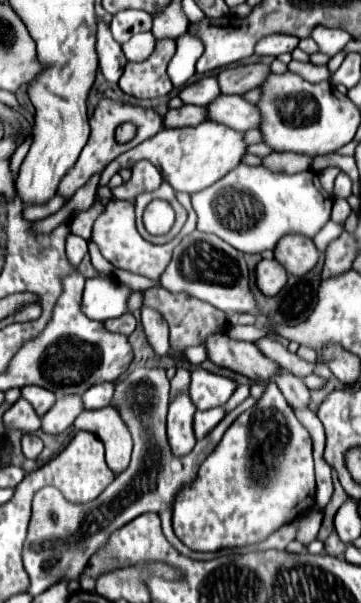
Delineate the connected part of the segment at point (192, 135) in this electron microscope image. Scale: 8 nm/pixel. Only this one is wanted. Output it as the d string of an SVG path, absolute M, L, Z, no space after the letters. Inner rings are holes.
M203 122L193 128L163 128L155 136L147 138L139 146L127 150L125 154L117 156L101 174L99 186L105 186L109 178L119 168L131 168L137 160L149 160L153 162L159 172L163 174L163 180L167 180L175 192L187 192L195 194L203 188L209 188L215 184L215 180L221 180L231 168L237 168L239 162L243 162L243 156L247 154L247 142L243 132L235 132L233 128L227 128L219 122Z

